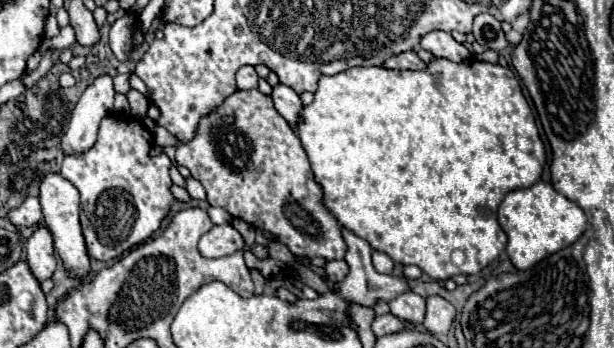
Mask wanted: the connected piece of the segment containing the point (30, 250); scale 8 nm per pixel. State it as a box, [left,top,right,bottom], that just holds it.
[26,223,56,281]

